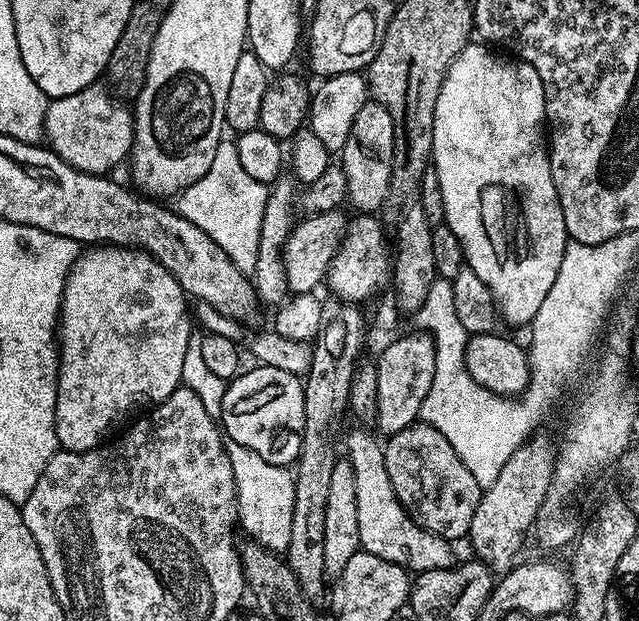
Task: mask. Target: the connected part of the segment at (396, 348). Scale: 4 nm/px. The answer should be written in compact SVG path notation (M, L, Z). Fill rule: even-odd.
M393 338L392 344L379 352L376 359L378 369L378 397L376 398L375 426L385 431L385 436L396 435L402 429L412 426L421 418L426 393L434 381L436 368L436 347L431 338Z

